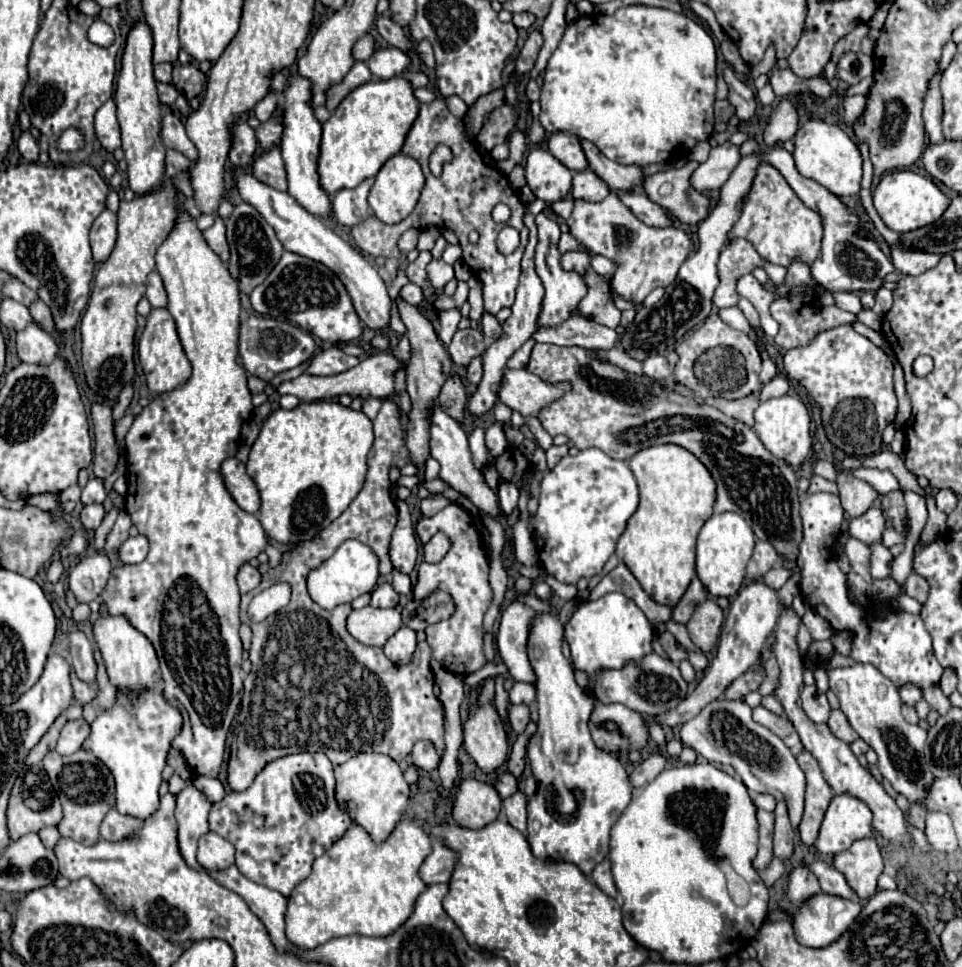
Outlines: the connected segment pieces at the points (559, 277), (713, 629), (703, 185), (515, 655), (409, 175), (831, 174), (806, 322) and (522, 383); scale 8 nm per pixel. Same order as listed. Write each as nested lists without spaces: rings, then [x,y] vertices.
[[[546,214],[536,216],[536,226],[538,226],[538,246],[536,246],[534,262],[536,262],[536,272],[538,272],[544,288],[546,288],[546,296],[542,302],[542,312],[540,312],[538,324],[560,324],[562,320],[570,318],[572,310],[586,296],[588,288],[586,288],[584,278],[578,272],[572,272],[572,270],[568,272],[560,264],[560,258],[562,258],[562,252],[558,250],[560,226],[554,220],[550,220]]]
[[[706,600],[702,604],[696,606],[694,616],[688,622],[688,632],[690,632],[690,640],[702,650],[702,652],[712,652],[716,646],[716,640],[720,636],[720,628],[722,628],[722,620],[724,620],[724,612],[722,608],[716,604],[716,600]]]
[[[726,142],[722,146],[712,148],[708,160],[704,164],[700,164],[692,174],[692,178],[690,178],[692,188],[696,188],[702,194],[720,190],[726,184],[728,176],[732,174],[732,170],[736,168],[738,162],[740,162],[738,146]]]
[[[510,602],[502,610],[496,646],[502,662],[508,666],[510,676],[516,682],[534,682],[534,670],[530,668],[530,660],[526,654],[526,640],[534,616],[536,612],[520,602]]]
[[[398,152],[398,154],[394,154],[392,158],[388,158],[388,160],[384,162],[384,166],[380,168],[380,172],[376,174],[374,186],[372,186],[370,196],[368,196],[370,208],[374,210],[374,214],[376,214],[382,222],[386,222],[386,224],[396,224],[396,222],[404,220],[404,218],[414,210],[422,186],[424,186],[424,174],[422,174],[420,164],[418,164],[414,158]]]
[[[806,120],[794,136],[794,162],[802,176],[816,180],[836,196],[856,196],[862,182],[862,156],[852,138],[838,126],[824,120]]]
[[[814,294],[776,300],[770,306],[770,314],[772,314],[772,318],[776,322],[780,322],[780,330],[775,337],[775,343],[784,350],[808,344],[822,330],[828,330],[828,328],[834,328],[834,326],[842,326],[842,324],[850,324],[850,322],[856,320],[854,314],[844,312],[838,306],[822,306]]]
[[[506,368],[498,388],[498,398],[522,416],[536,416],[538,408],[562,396],[566,388],[570,388],[570,384],[546,384],[522,368]]]

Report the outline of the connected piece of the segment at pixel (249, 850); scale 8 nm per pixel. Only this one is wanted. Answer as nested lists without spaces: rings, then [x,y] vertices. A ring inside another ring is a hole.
[[[322,752],[308,754],[290,754],[278,758],[256,776],[250,788],[244,792],[228,792],[220,802],[212,804],[210,810],[210,830],[226,838],[236,848],[236,868],[252,882],[258,882],[270,890],[280,892],[284,898],[292,894],[292,890],[310,874],[310,868],[318,856],[322,856],[338,838],[344,836],[348,826],[352,826],[352,818],[344,812],[334,798],[334,772],[332,762],[322,756]]]

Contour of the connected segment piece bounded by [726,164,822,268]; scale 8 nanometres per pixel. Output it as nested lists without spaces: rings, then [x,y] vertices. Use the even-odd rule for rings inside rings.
[[[760,164],[744,198],[740,218],[732,226],[726,242],[736,238],[746,238],[756,248],[756,252],[772,264],[788,268],[796,258],[804,264],[810,264],[810,260],[818,256],[818,244],[822,240],[822,218],[796,196],[796,192],[774,166]]]

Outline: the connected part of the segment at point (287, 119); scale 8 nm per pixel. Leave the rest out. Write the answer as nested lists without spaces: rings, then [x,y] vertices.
[[[300,74],[288,76],[288,86],[282,92],[282,138],[280,138],[280,148],[282,148],[282,158],[286,164],[286,174],[288,174],[288,192],[302,204],[308,212],[314,212],[314,216],[328,216],[332,210],[330,198],[322,188],[318,188],[318,172],[314,172],[314,160],[318,160],[318,140],[322,138],[322,124],[314,116],[314,106],[312,106],[312,82]]]

